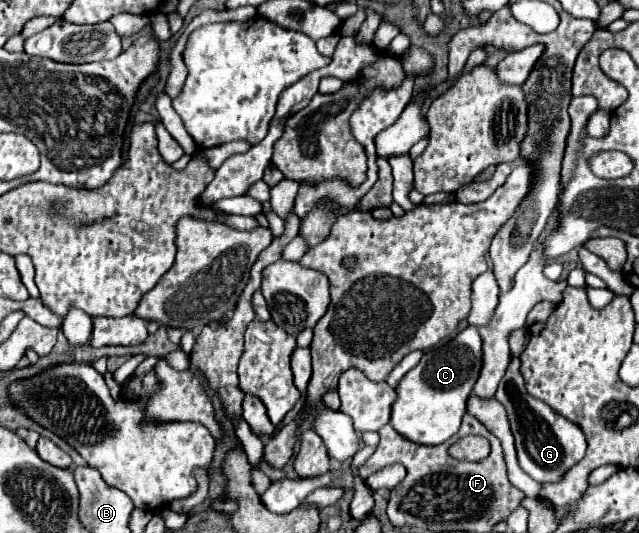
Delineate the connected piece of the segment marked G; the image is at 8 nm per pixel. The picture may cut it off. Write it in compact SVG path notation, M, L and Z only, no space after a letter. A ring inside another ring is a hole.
M511 356L511 362L507 366L505 378L499 384L497 390L497 400L507 408L507 416L511 422L511 430L515 436L515 446L517 446L517 456L521 468L537 482L559 482L563 480L565 472L575 466L575 462L581 462L587 450L587 442L579 426L573 422L567 422L567 418L555 414L551 408L547 408L545 402L539 402L537 398L531 398L523 386L523 376L521 376L521 360L519 356Z

